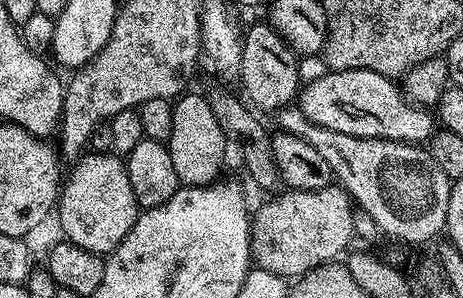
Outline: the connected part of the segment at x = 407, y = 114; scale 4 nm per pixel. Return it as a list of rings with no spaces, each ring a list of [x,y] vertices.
[[[332,70],[306,83],[297,105],[306,118],[321,124],[321,128],[333,128],[333,132],[345,132],[345,136],[423,144],[437,130],[436,115],[428,107],[412,102],[392,79],[368,70]]]

